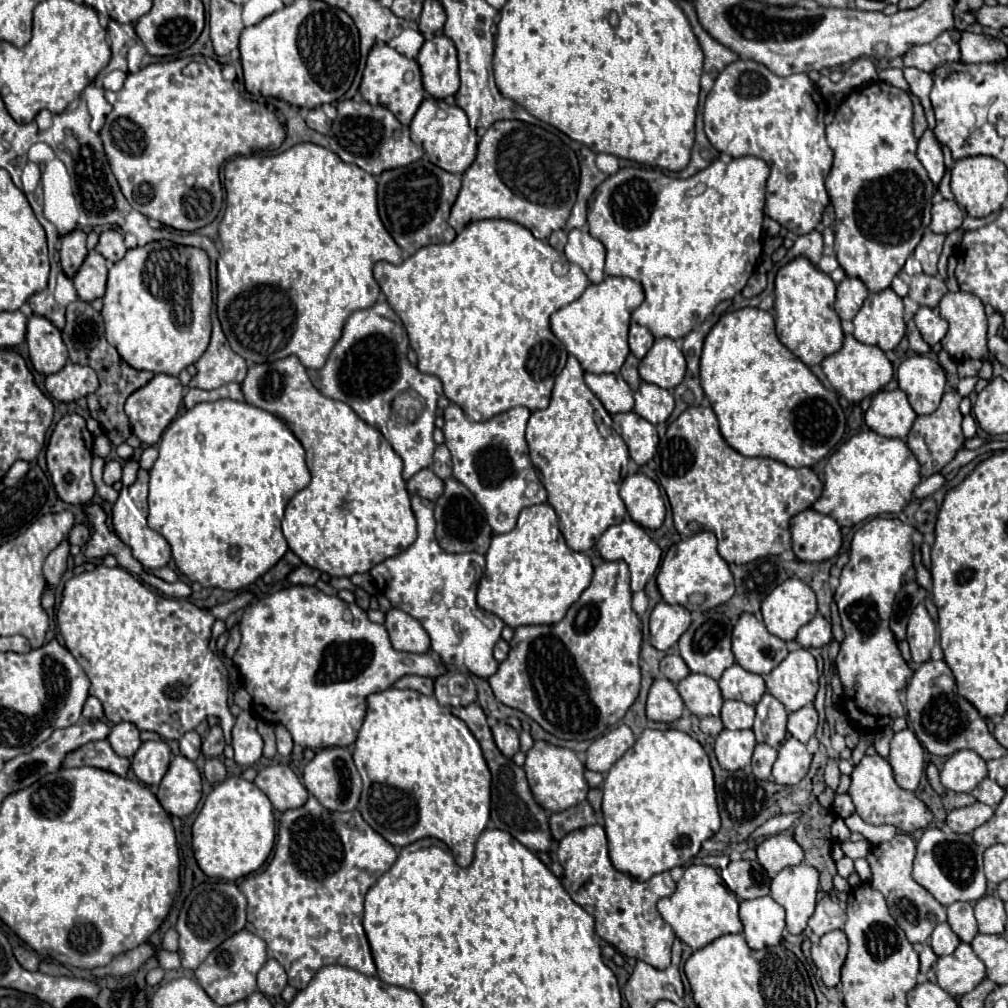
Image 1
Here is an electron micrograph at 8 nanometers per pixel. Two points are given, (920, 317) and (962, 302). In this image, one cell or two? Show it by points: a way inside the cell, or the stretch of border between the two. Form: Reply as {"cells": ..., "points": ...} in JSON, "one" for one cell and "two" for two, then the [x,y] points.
{"cells":"two","points":[[937,309],[939,315],[949,324],[949,330],[945,337],[941,339],[941,342]]}

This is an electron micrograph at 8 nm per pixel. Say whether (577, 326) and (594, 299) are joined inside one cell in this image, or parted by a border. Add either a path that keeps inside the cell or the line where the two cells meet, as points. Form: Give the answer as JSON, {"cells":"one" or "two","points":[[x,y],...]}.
{"cells":"one","points":[[583,321]]}

